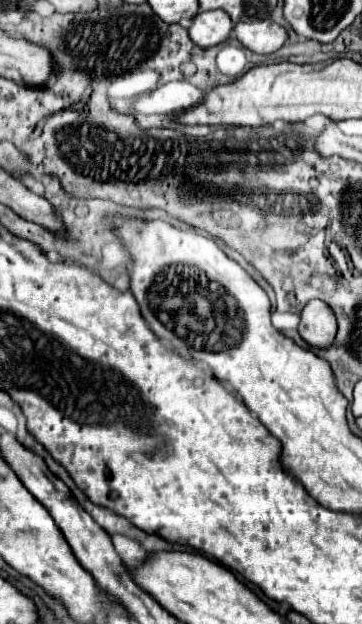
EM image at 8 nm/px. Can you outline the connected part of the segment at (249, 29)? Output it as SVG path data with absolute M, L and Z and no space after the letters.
M272 20L240 22L234 26L234 36L256 54L272 54L288 42L286 28Z

